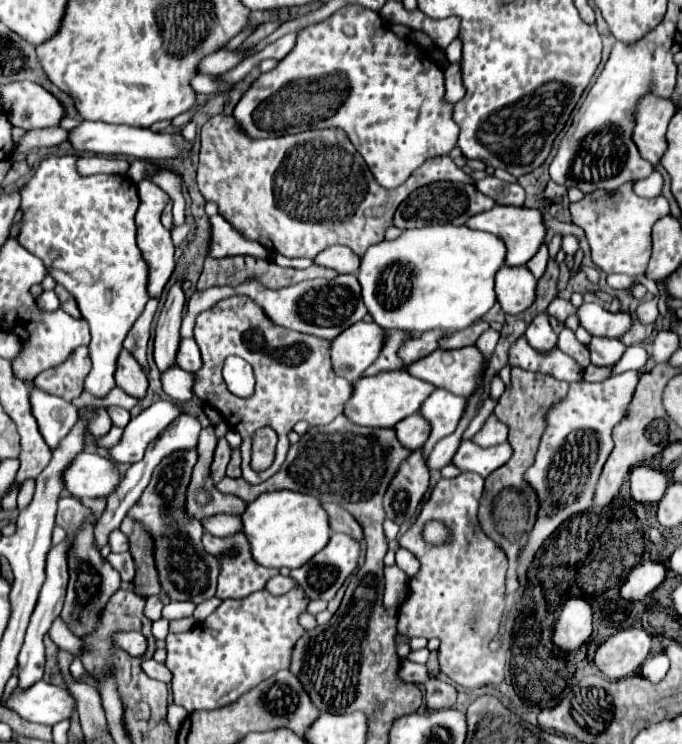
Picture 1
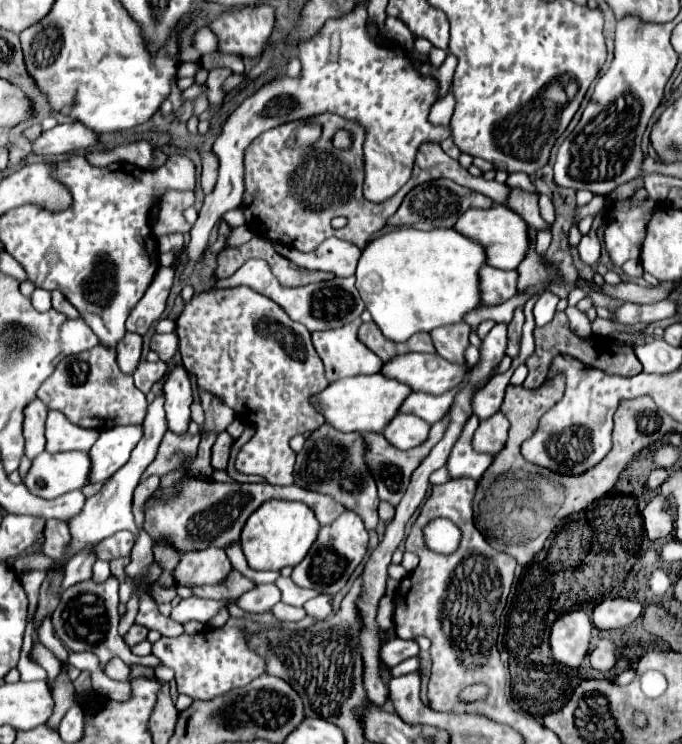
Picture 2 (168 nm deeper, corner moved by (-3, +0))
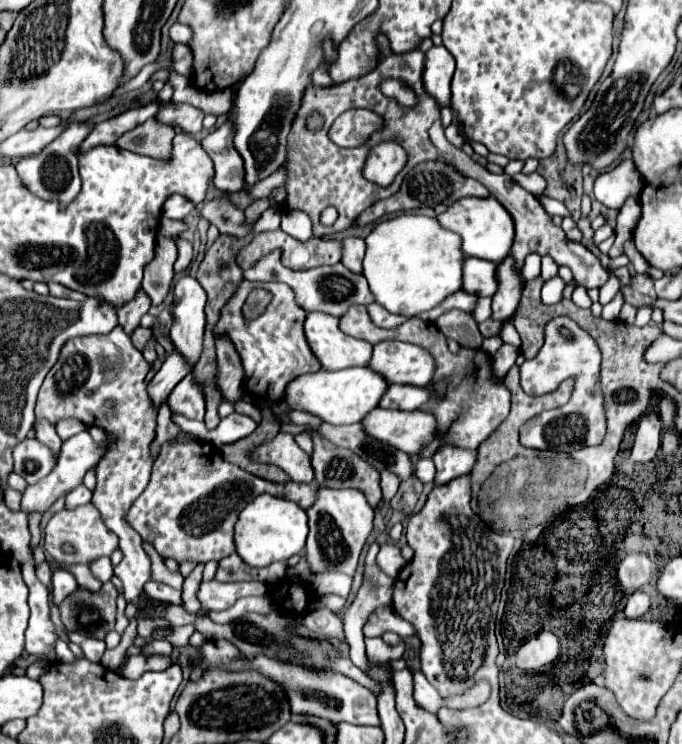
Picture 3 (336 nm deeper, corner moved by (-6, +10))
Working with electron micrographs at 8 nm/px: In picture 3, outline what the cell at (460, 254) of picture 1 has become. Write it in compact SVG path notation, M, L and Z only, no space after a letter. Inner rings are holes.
M402 214L382 220L366 238L364 276L378 304L392 314L416 316L438 306L448 294L462 288L460 236L444 230L436 218Z

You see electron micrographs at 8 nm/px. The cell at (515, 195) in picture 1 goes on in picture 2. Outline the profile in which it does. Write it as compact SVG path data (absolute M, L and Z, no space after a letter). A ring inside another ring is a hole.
M509 188L509 196L507 196L507 208L517 212L529 226L547 230L549 226L543 222L543 218L539 216L539 194L535 192L527 192L521 188Z

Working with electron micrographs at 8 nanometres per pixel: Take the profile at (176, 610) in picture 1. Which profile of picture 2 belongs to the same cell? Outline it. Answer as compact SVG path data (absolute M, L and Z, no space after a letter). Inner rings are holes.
M183 598L173 610L171 610L171 620L175 622L189 622L189 620L199 620L199 622L209 622L209 618L225 604L233 604L233 600L225 600L225 602L215 602L215 600L203 600L203 598Z

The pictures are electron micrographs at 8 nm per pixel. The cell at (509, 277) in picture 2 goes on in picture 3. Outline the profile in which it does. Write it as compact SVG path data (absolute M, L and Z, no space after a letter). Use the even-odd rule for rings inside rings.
M466 258L462 260L462 290L474 296L492 296L496 286L494 280L494 262Z

